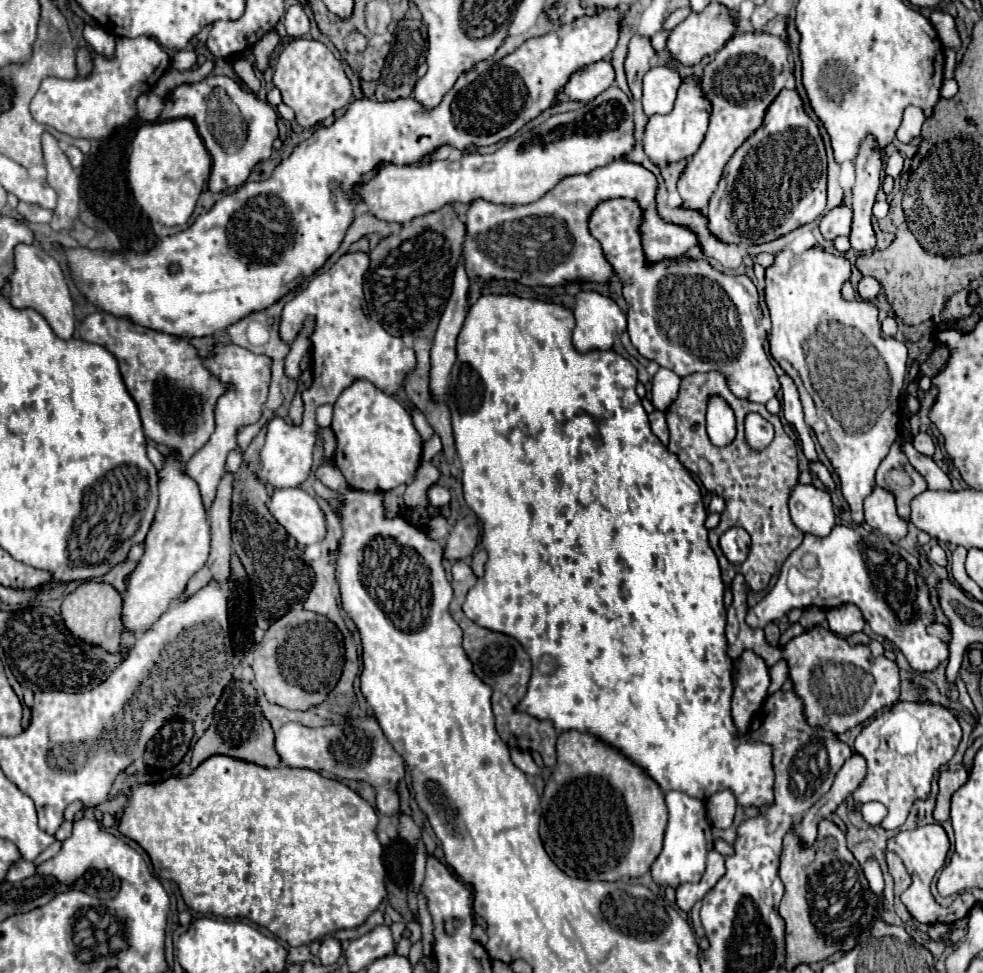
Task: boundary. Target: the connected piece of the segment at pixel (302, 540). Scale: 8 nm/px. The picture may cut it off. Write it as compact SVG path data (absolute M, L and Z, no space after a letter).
M276 488L266 506L298 544L306 546L326 536L324 512L302 488Z

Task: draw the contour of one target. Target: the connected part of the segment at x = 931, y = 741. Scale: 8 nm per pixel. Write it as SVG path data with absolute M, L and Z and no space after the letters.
M896 702L890 710L872 720L872 728L868 724L856 738L854 750L870 760L864 782L852 794L856 808L870 800L878 800L888 808L884 828L894 830L902 826L912 804L928 796L932 774L954 756L960 738L960 724L944 706Z

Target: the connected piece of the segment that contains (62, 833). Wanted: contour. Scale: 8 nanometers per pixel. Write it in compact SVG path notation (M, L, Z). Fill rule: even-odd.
M78 812L72 821L65 821L60 826L58 831L55 833L55 835L54 835L55 838L57 840L59 840L60 842L63 842L66 838L68 838L70 836L70 834L72 833L72 828L73 828L74 822L76 822L76 820L80 819L82 816L83 816L83 813Z

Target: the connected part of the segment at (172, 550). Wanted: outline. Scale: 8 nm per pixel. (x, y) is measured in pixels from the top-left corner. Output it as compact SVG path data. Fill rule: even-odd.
M172 452L160 476L160 502L156 518L146 536L144 556L136 570L128 578L128 590L124 594L122 622L130 632L146 632L168 606L184 592L188 578L198 572L210 552L210 524L200 500L196 482L180 472L180 462Z

